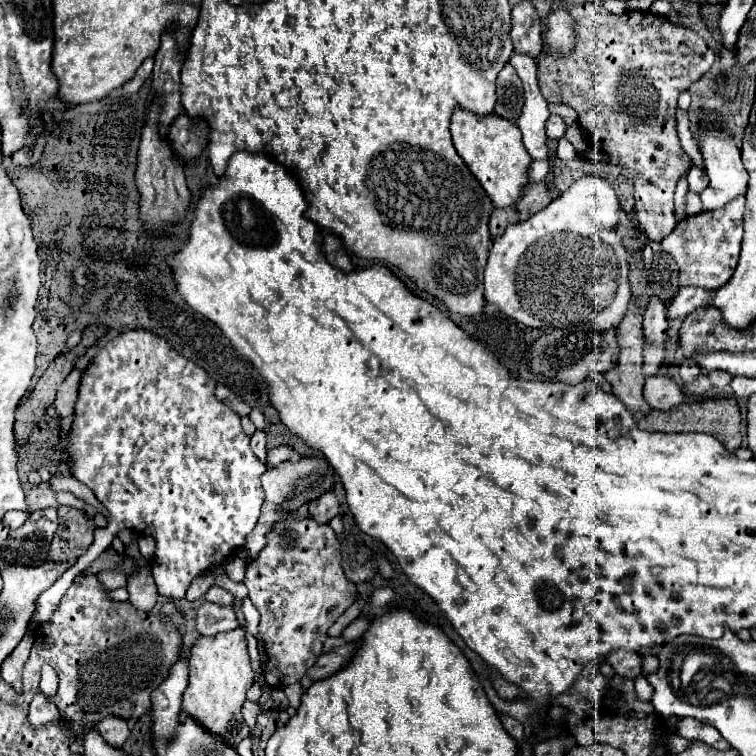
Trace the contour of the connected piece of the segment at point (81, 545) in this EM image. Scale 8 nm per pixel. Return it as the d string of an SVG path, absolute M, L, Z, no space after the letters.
M72 506L58 508L58 528L50 544L50 560L60 562L68 558L82 556L94 540L94 520L88 518L82 510Z

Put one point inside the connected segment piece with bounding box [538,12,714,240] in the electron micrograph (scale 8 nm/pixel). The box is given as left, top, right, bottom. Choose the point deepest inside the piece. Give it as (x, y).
(624, 78)

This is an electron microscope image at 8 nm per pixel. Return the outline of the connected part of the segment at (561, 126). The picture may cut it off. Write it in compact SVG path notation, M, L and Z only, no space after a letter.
M550 116L546 120L546 136L548 138L558 140L564 136L564 132L566 132L566 124L564 124L564 120L560 120L560 116Z

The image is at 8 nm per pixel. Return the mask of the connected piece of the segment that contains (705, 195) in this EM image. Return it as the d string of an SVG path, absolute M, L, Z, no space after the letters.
M706 124L706 128L700 130L700 152L704 156L706 174L710 178L708 188L700 194L704 210L722 208L724 204L728 204L730 200L734 200L736 196L746 194L746 188L748 188L748 172L746 172L746 168L744 168L744 164L740 160L740 150L734 146L732 138L728 138L726 132L714 130L712 126Z

